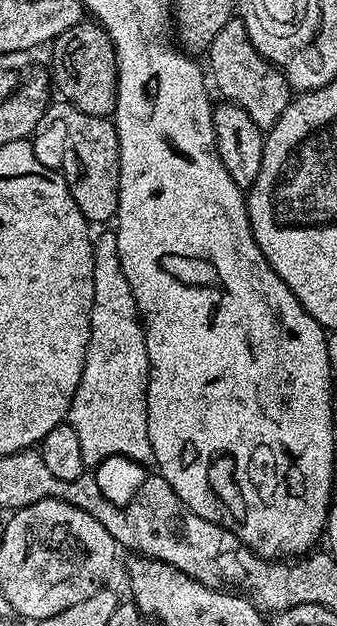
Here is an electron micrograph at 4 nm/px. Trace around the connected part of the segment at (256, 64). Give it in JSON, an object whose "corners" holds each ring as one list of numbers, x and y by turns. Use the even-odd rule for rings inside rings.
{"corners":[[238,19,225,23,225,27,221,27,217,35,213,35,213,43,205,51,206,57,205,65,209,70,210,80,213,85,215,80,215,85,223,96,220,98,241,107,241,111,245,111,245,115,249,115,249,119,253,119,259,129,272,129,275,121,281,119,285,107,289,107,293,90,282,71,263,58,257,47,253,47,245,31,245,23]]}

